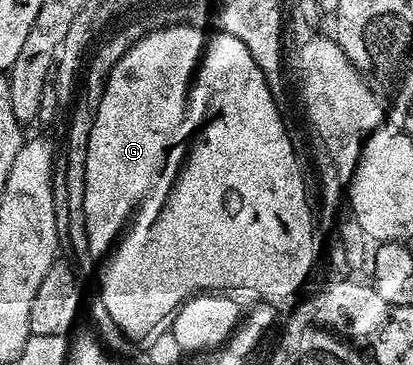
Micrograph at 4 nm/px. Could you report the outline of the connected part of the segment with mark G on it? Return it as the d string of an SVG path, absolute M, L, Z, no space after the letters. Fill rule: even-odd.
M195 24L165 25L144 35L139 42L135 42L125 52L125 56L121 56L121 60L117 60L117 64L109 72L101 96L101 104L97 104L97 112L93 120L93 132L89 132L91 147L87 150L85 156L85 228L87 229L91 256L97 263L97 270L99 266L97 297L105 304L105 312L109 312L109 316L113 316L113 324L117 324L117 328L121 328L123 335L135 344L139 344L139 342L146 343L164 325L162 322L165 321L166 323L174 318L179 307L192 295L199 295L204 292L259 290L259 294L263 298L287 298L290 294L295 294L302 288L303 281L310 276L311 269L315 266L315 222L311 219L311 202L307 199L307 182L303 179L303 170L299 167L299 158L295 155L295 146L291 143L291 134L287 131L286 124L283 123L283 114L279 111L280 103L273 96L273 92L269 88L257 60L253 60L249 48L245 48L245 44L241 44L241 40L237 40L236 36L232 34L214 33L207 35L205 31L198 30ZM247 178L259 178L259 182L263 182L263 178L271 178L271 190L263 190L263 186L259 186L259 190L251 190L251 186L239 186L239 182L247 182Z

